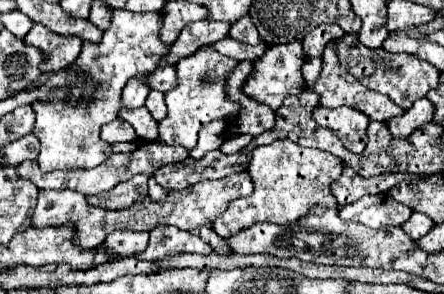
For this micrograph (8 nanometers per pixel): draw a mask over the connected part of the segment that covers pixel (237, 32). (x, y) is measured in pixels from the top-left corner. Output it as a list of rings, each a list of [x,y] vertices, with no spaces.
[[[243,16],[241,20],[237,20],[231,30],[229,30],[229,36],[239,40],[239,42],[245,42],[245,44],[259,44],[261,38],[257,34],[257,28],[253,26],[251,18],[249,16]]]

